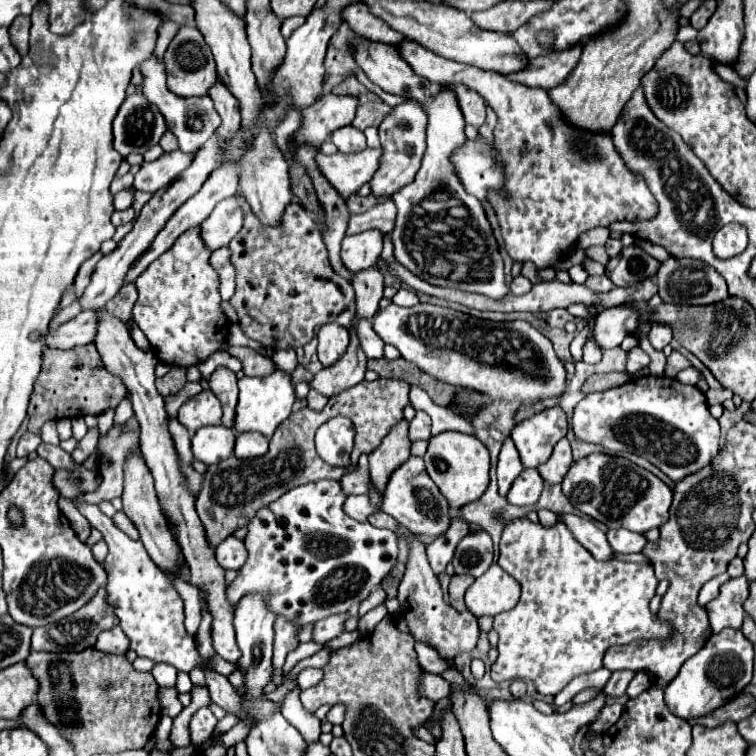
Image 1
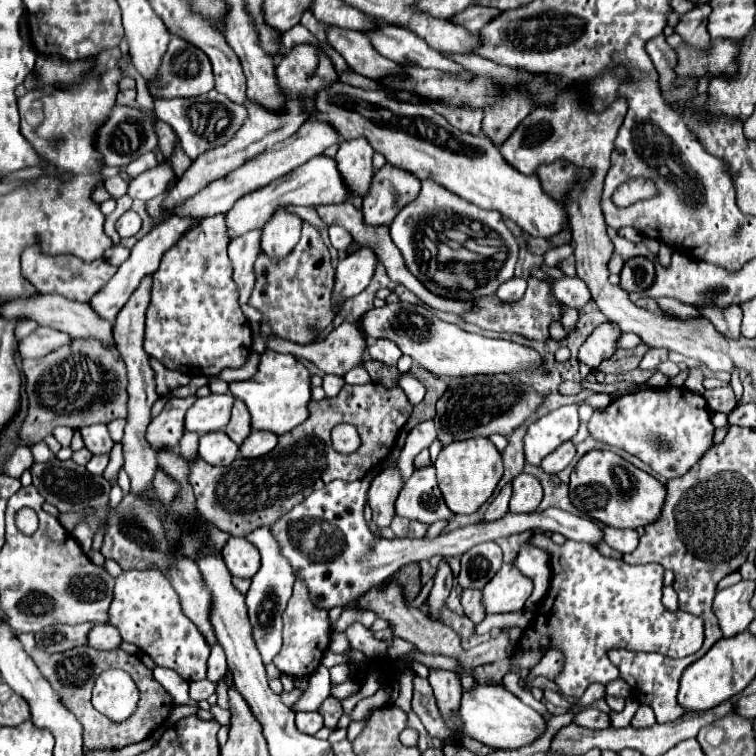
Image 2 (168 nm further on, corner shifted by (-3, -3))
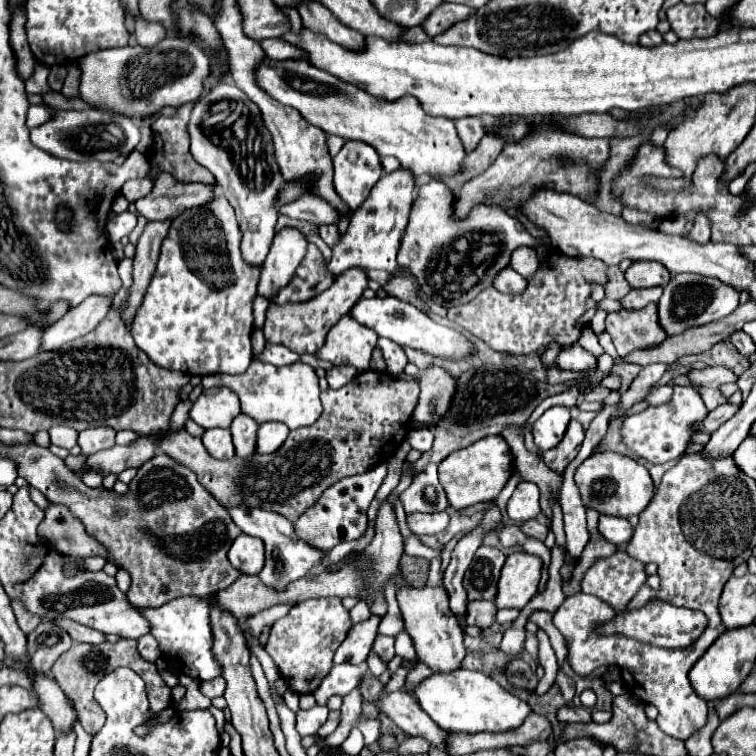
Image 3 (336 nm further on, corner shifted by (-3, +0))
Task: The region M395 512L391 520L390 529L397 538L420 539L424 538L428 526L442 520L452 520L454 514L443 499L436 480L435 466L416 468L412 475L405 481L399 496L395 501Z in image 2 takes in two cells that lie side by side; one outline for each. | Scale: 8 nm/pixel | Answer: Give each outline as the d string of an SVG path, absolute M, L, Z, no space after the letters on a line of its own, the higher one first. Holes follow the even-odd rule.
M435 466L413 471L396 497L395 512L399 517L427 526L441 519L452 520L454 514L438 489Z
M394 515L390 529L397 535L397 538L420 539L426 535L428 526L420 523L420 521L407 520Z

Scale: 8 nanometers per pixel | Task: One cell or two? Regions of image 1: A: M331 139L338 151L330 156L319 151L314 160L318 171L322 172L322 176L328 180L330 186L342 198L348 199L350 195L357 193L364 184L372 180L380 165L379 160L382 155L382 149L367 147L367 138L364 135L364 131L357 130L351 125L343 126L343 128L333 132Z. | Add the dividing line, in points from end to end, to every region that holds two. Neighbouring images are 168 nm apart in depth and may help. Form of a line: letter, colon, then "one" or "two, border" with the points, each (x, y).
A: two, border (366, 146), (359, 152), (343, 153), (338, 151)

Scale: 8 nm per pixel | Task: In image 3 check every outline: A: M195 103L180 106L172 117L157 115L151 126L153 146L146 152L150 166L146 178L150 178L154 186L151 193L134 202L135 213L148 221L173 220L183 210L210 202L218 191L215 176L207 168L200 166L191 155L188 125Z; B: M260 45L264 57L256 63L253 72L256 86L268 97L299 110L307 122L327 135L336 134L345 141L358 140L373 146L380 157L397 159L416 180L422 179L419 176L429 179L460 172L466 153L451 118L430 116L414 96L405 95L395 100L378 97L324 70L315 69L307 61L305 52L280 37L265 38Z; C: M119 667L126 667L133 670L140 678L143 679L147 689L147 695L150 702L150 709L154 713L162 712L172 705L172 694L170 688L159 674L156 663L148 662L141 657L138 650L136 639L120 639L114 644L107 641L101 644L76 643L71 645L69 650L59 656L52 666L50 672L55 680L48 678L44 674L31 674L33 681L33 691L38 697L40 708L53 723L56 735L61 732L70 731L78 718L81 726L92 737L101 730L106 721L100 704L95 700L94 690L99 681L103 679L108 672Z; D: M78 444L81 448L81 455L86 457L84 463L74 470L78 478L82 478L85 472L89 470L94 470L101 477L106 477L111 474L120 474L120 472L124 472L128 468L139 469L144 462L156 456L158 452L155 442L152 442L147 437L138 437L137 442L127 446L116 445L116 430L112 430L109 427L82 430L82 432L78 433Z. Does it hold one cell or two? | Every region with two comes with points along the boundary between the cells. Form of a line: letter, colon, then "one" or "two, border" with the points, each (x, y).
A: two, border (154, 183), (162, 172), (167, 172), (183, 183), (202, 182), (215, 185)
B: two, border (264, 55), (274, 59), (302, 57), (306, 60)
C: two, border (55, 680), (66, 697), (77, 714)
D: two, border (116, 445), (100, 450), (85, 456)

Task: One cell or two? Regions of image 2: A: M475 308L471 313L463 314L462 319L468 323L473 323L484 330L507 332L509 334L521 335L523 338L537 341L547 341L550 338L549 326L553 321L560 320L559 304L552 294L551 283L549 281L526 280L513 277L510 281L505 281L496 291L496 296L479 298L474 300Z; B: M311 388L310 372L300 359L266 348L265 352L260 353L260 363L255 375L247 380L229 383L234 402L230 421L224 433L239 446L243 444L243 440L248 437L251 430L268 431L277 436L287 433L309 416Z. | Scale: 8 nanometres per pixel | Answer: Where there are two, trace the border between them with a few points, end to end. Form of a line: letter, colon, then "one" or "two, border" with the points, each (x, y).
A: two, border (529, 281), (523, 296), (519, 300), (503, 302), (495, 297)
B: two, border (234, 398), (237, 397), (246, 407), (250, 416), (249, 423), (251, 429)

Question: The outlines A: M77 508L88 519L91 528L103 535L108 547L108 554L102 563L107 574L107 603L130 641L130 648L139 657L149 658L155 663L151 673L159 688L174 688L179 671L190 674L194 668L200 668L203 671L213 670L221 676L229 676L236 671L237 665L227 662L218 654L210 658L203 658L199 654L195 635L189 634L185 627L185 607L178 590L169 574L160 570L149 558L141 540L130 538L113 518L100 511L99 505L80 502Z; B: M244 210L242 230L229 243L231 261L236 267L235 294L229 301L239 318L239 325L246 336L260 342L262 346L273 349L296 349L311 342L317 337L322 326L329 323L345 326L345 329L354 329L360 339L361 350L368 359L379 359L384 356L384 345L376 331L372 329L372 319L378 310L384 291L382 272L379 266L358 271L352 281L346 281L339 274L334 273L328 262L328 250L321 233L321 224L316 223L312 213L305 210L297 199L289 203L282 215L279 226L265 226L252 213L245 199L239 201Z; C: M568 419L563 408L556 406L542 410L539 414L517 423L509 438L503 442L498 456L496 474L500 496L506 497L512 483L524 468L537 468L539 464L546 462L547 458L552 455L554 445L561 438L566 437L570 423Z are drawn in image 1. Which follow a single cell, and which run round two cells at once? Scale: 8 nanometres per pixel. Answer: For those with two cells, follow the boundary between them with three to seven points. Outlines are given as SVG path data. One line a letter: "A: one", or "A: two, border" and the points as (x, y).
A: two, border (155, 663), (170, 663), (178, 671)
B: two, border (351, 281), (354, 290), (356, 316), (371, 320)
C: two, border (509, 437), (518, 452), (524, 467)

